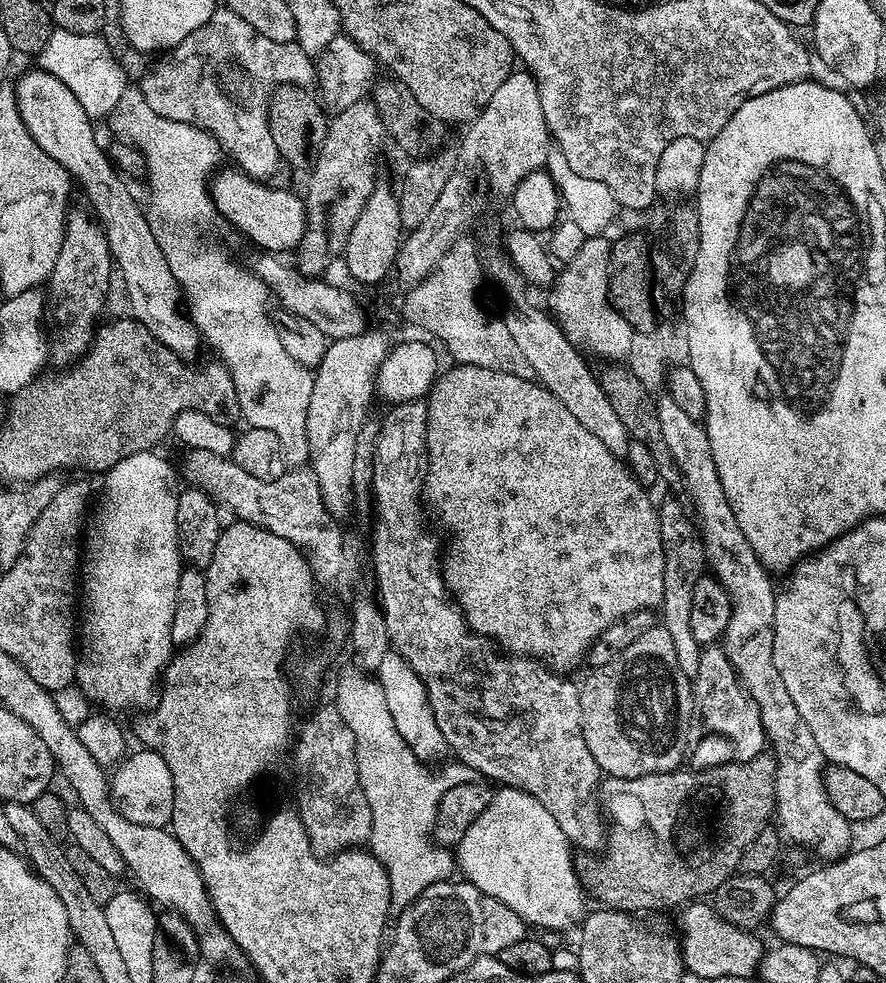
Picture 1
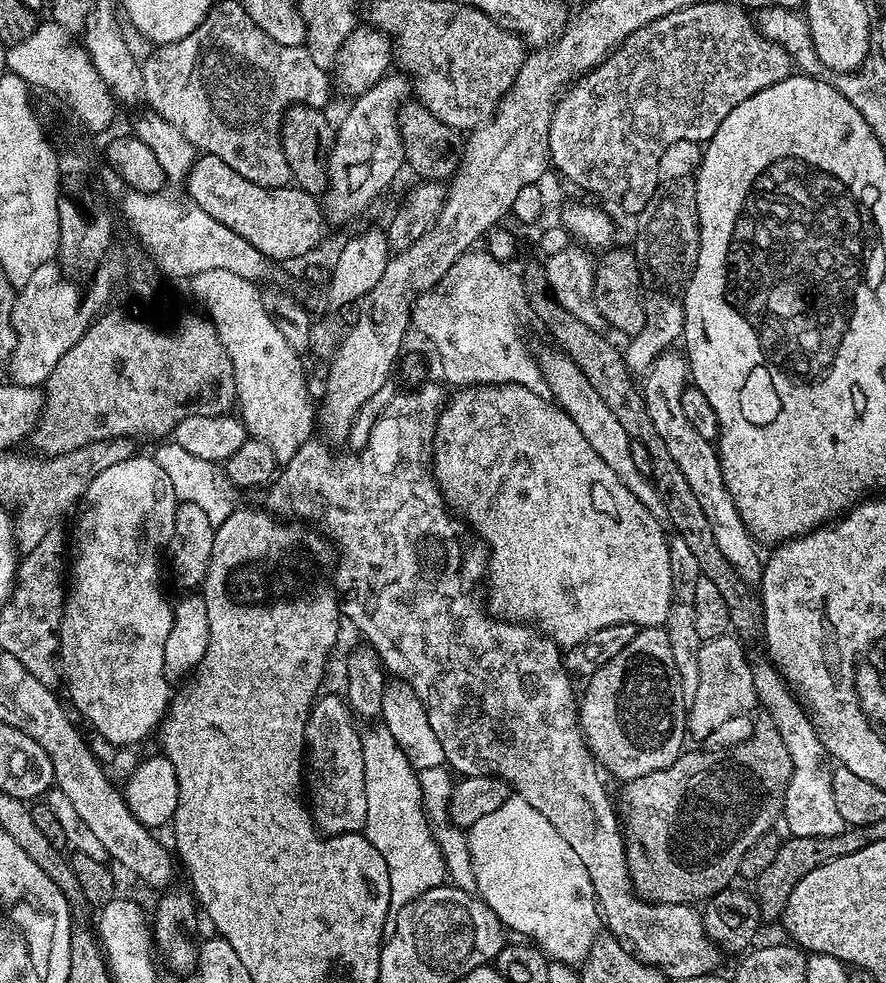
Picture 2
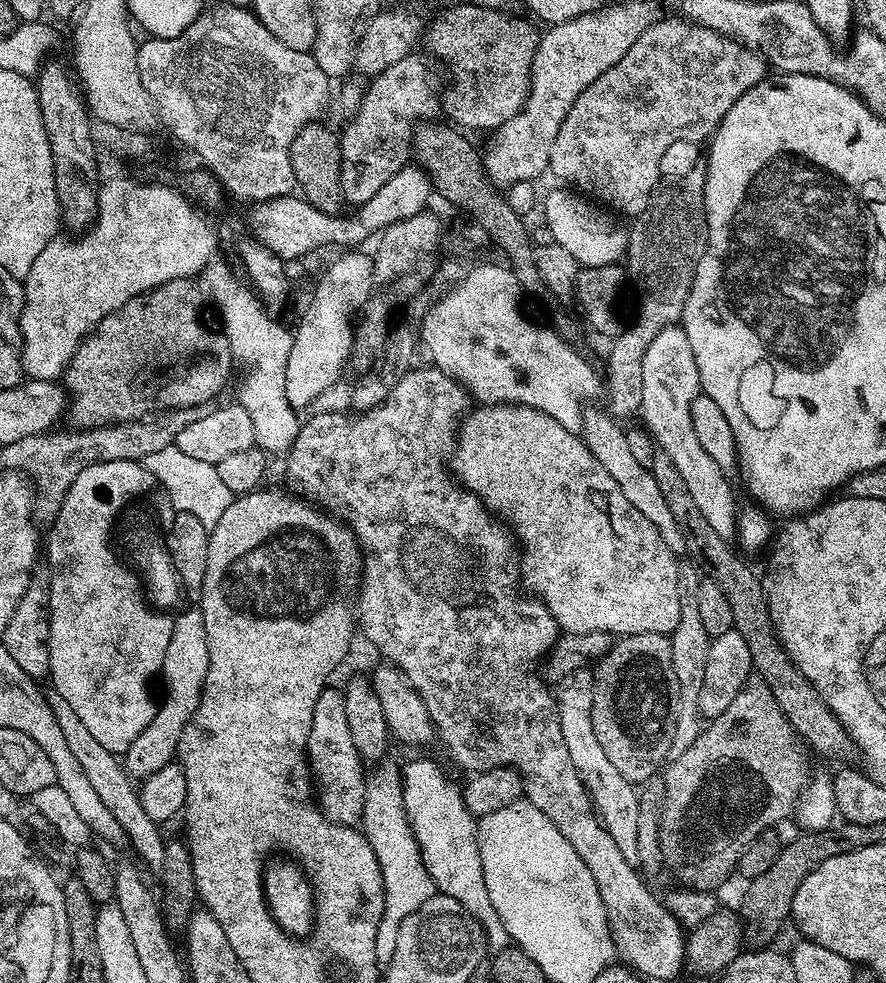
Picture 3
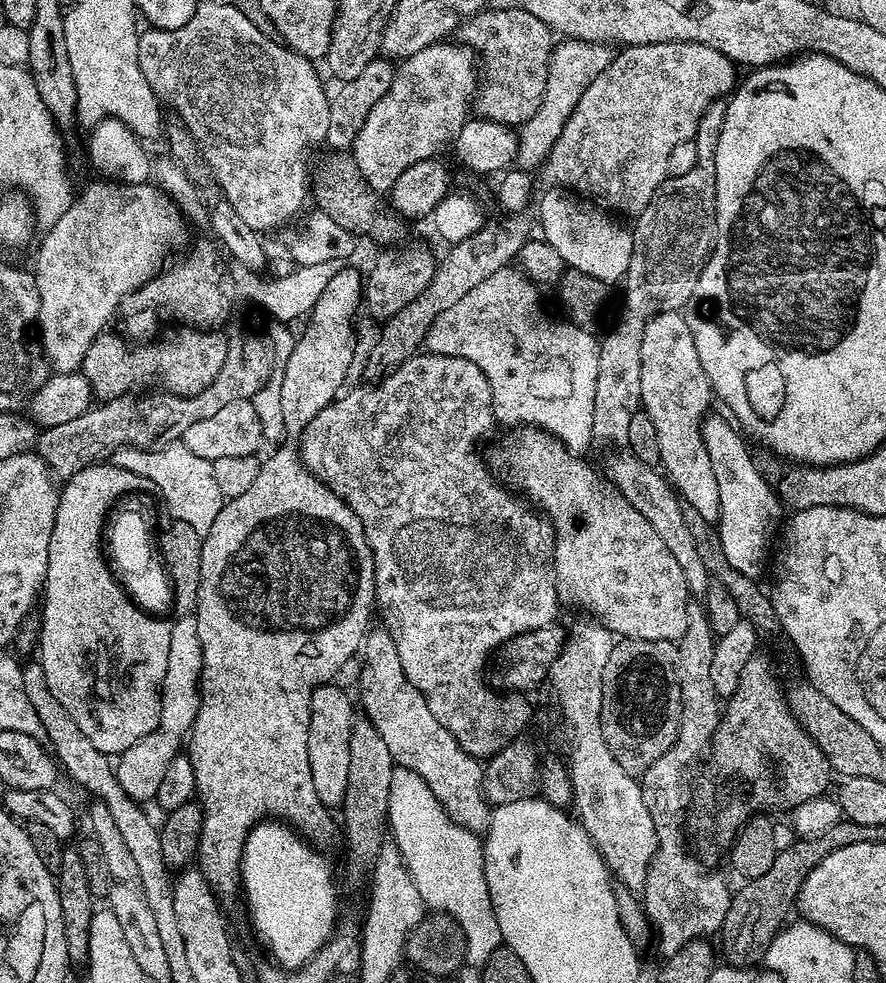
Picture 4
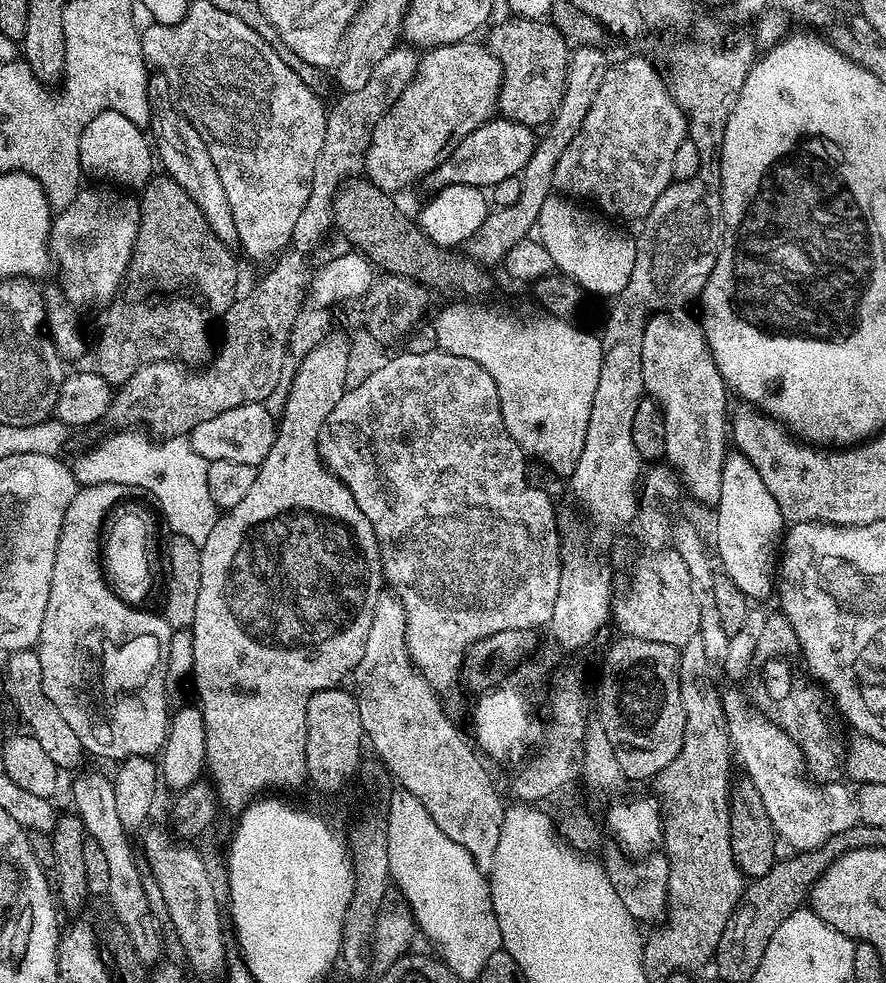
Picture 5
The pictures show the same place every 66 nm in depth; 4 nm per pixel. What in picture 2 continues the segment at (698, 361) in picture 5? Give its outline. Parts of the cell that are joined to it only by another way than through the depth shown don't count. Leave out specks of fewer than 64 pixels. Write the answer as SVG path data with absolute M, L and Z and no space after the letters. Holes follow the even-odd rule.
M665 350L657 356L643 377L644 405L646 410L650 410L650 419L654 421L654 427L658 429L662 442L666 442L666 447L674 457L674 462L678 462L678 470L686 474L686 482L690 482L690 490L694 490L694 495L698 498L714 530L718 550L722 550L730 566L738 570L738 574L745 582L753 586L759 585L760 576L764 573L762 555L760 556L759 552L761 549L757 541L753 540L751 534L748 533L748 528L738 514L738 506L734 506L734 498L726 490L717 449L713 441L702 438L702 434L698 434L698 430L690 426L686 414L682 414L682 394L689 384L687 355L680 350Z

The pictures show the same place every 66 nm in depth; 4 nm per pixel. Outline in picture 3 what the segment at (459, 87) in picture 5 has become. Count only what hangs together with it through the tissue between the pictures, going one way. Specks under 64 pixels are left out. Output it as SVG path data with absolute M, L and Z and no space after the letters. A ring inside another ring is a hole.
M419 54L402 58L402 62L394 62L394 66L386 66L386 70L371 77L369 84L372 85L367 85L359 108L351 113L349 120L352 121L345 126L344 132L339 133L340 153L342 154L340 181L344 199L349 205L353 204L352 206L365 204L367 200L374 198L375 192L380 187L386 186L386 182L390 182L390 178L394 178L398 170L406 167L412 156L412 137L418 125L439 117L442 112L441 85L436 85L436 76L432 73L431 66Z

